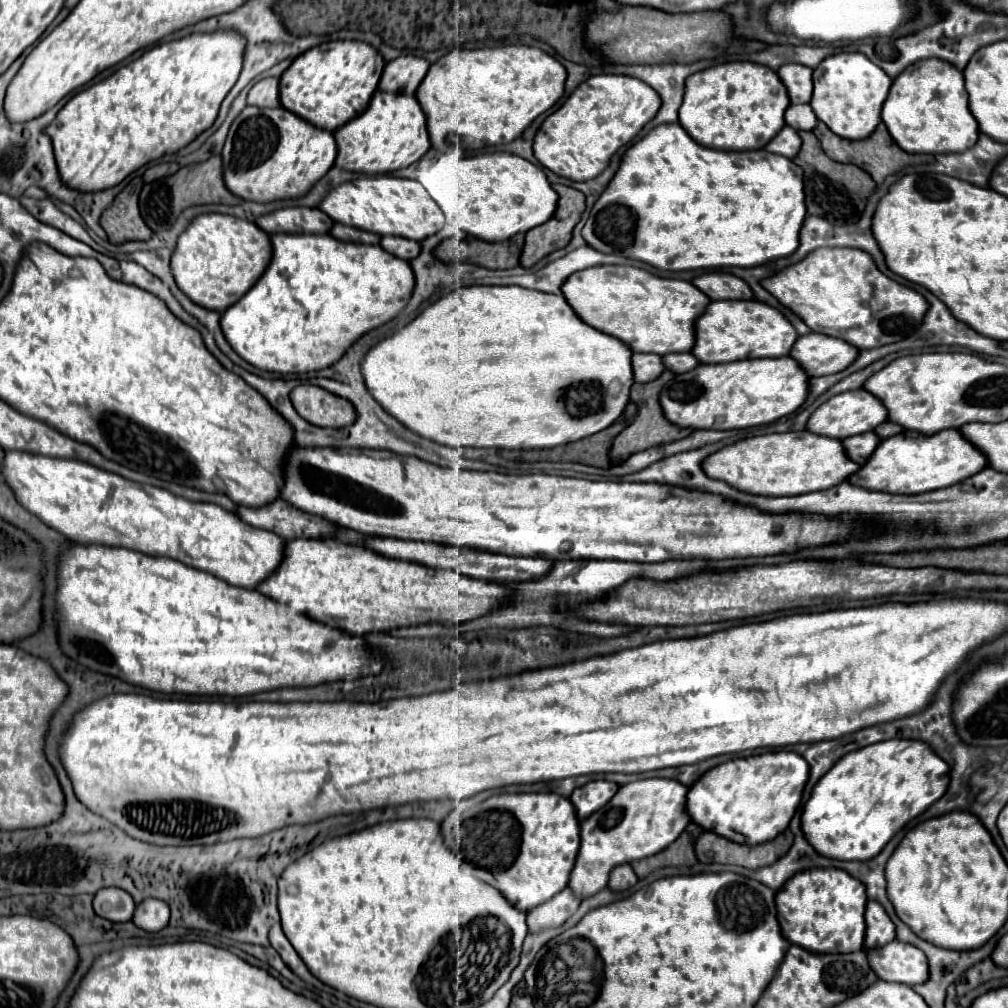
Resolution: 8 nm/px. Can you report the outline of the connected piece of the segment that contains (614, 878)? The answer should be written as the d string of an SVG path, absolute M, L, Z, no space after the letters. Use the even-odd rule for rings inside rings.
M622 865L622 867L616 867L616 869L610 873L608 889L612 889L612 891L624 891L624 889L632 887L636 881L638 881L638 877L636 877L636 873L632 871L632 867L630 867L630 865Z

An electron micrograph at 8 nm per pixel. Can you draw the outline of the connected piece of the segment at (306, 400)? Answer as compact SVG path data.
M300 385L290 395L294 409L312 425L318 427L348 427L354 423L354 405L316 385Z

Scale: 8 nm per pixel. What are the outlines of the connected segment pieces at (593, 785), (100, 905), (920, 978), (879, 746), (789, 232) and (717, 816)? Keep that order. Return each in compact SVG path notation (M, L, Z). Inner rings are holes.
M590 781L570 795L570 803L574 803L578 819L586 819L594 811L602 809L618 791L618 785L612 781Z
M102 889L98 891L98 895L94 895L96 915L108 921L116 921L116 923L130 921L134 915L134 909L136 909L136 903L122 889Z
M892 941L886 947L872 949L868 951L868 961L882 981L894 981L914 987L926 983L926 979L930 977L926 955L910 943Z
M892 739L880 741L844 755L834 767L814 785L810 799L804 803L800 823L806 841L824 857L840 861L866 861L876 857L882 847L914 817L924 813L938 801L950 783L950 767L930 751L922 741Z
M680 123L658 125L624 153L616 175L594 203L582 237L596 251L638 259L662 271L764 265L798 249L798 233L806 217L802 175L802 167L792 159L766 149L708 149L696 143Z
M772 751L726 761L708 769L690 787L686 795L690 819L702 829L724 835L736 843L766 843L788 827L800 805L806 779L808 763L792 751Z

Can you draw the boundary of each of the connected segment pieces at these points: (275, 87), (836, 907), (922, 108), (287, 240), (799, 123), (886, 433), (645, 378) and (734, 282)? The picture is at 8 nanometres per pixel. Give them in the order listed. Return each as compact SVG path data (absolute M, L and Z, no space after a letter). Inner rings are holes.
M279 78L261 80L249 91L247 104L257 107L278 107L279 101Z
M806 869L790 877L776 893L778 921L784 937L814 953L846 953L864 947L866 891L842 869Z
M942 59L918 61L894 79L882 107L882 121L906 153L962 153L970 149L980 135L978 121L968 109L962 73Z
M286 235L272 237L272 261L260 281L232 307L222 313L222 331L230 347L250 365L276 373L308 373L334 365L346 349L370 329L394 319L410 301L414 273L410 263L394 259L380 245L338 241L332 235Z
M790 105L786 109L784 119L796 131L800 131L800 129L802 131L812 131L816 127L816 123L818 123L818 119L816 119L816 115L814 115L810 105Z
M890 421L876 427L876 435L880 435L880 439L886 439L886 437L892 437L892 435L898 435L898 433L902 433L902 427L896 425L896 423L890 423Z
M634 353L634 381L636 383L650 383L658 379L664 371L664 363L660 355L652 353Z
M712 271L696 277L692 281L702 293L706 293L712 301L718 299L754 299L752 289L748 283L736 275L722 273L722 271Z

